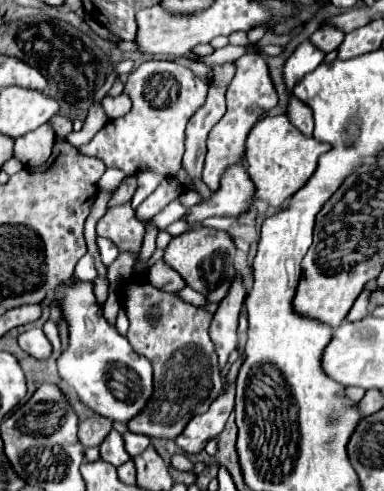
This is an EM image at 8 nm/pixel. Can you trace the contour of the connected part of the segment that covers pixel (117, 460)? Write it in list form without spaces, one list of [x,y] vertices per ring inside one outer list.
[[[115,429],[109,431],[109,437],[105,437],[105,441],[101,443],[99,449],[101,449],[101,459],[115,465],[115,467],[119,467],[119,465],[123,465],[125,461],[131,459],[131,455],[123,447],[121,433],[115,431]]]

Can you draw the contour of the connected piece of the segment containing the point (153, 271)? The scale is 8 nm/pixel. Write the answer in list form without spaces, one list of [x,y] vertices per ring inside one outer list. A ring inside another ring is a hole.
[[[157,261],[157,263],[149,269],[147,281],[149,281],[153,287],[157,287],[157,289],[161,289],[161,291],[169,291],[169,293],[179,291],[181,287],[185,287],[183,277],[181,277],[175,269],[171,269],[165,261]]]

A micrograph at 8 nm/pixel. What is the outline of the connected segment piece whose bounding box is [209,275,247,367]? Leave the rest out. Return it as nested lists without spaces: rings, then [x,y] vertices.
[[[235,275],[227,295],[221,299],[211,321],[209,335],[211,335],[211,341],[215,343],[215,351],[219,355],[221,367],[227,363],[229,353],[237,349],[237,317],[245,295],[247,295],[247,289],[243,285],[243,277]]]

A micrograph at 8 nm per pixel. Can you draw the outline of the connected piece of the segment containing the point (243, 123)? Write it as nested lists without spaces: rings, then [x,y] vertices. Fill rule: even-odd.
[[[247,53],[247,55],[239,57],[235,63],[237,63],[237,73],[227,89],[227,95],[225,95],[227,97],[227,111],[207,137],[207,159],[205,159],[205,167],[203,167],[203,181],[209,185],[211,191],[217,191],[223,171],[233,161],[243,159],[245,137],[247,137],[249,129],[255,125],[255,121],[261,117],[261,113],[265,113],[277,105],[277,93],[273,89],[271,79],[269,79],[269,71],[267,71],[265,61],[257,53]]]

